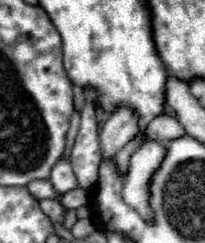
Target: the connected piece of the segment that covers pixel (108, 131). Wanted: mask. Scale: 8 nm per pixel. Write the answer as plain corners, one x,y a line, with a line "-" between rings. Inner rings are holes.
118,108
106,120
100,132
102,160
112,160
116,152
120,152
122,146
136,136
136,132
138,132
138,116
132,112
132,108

